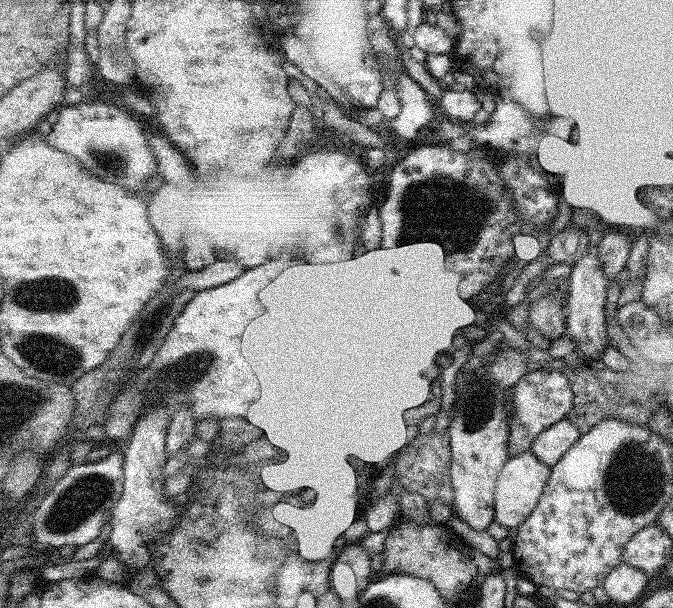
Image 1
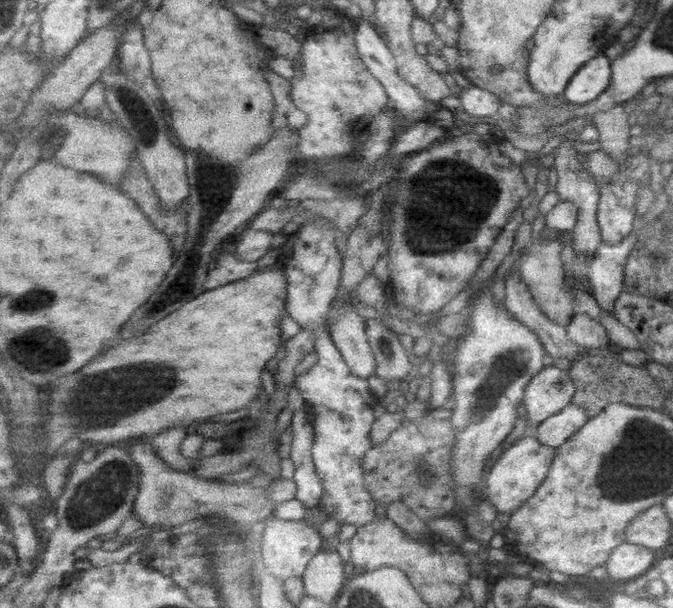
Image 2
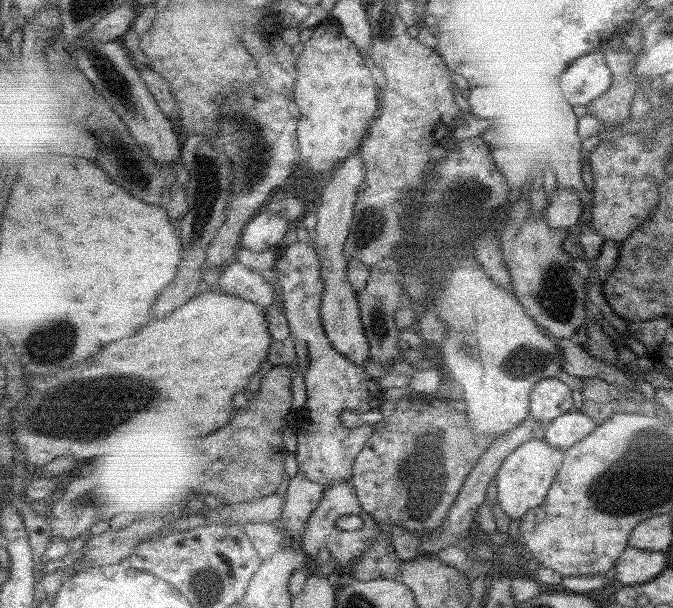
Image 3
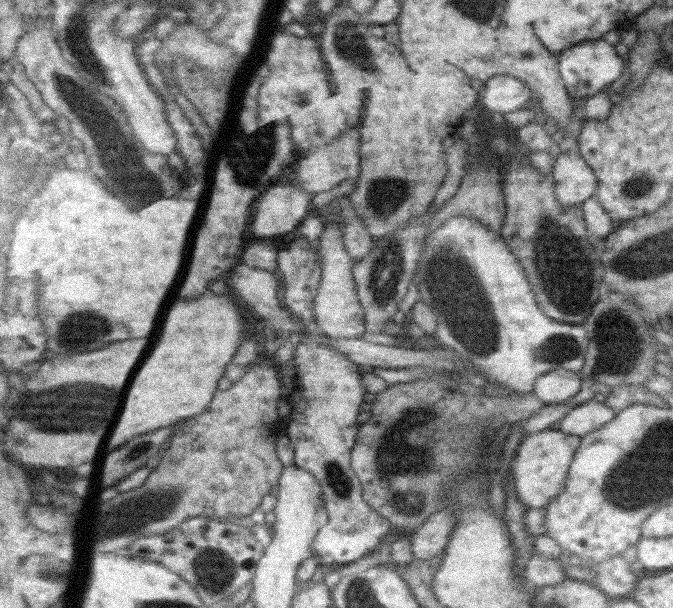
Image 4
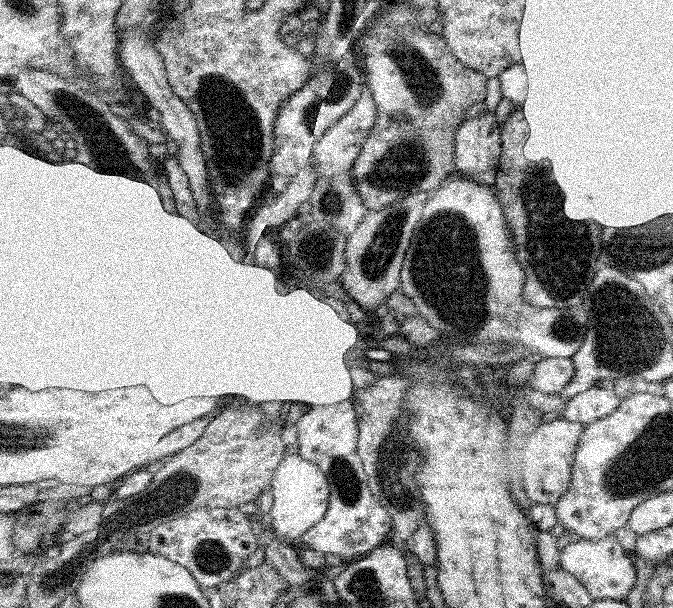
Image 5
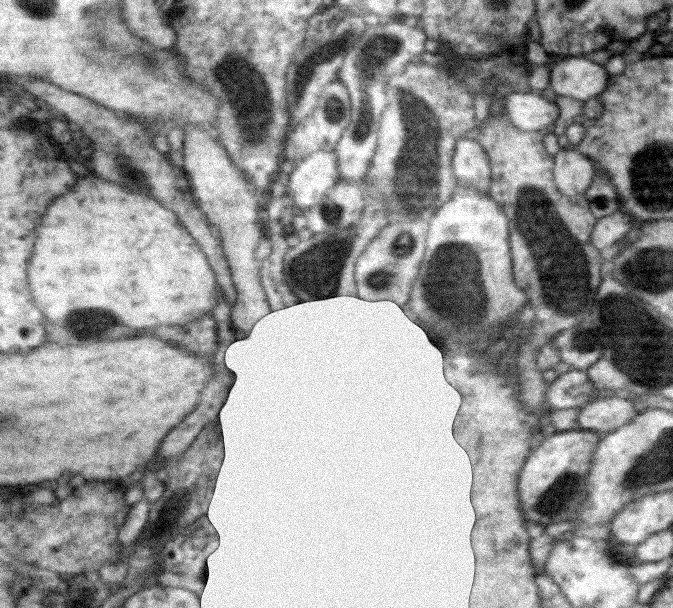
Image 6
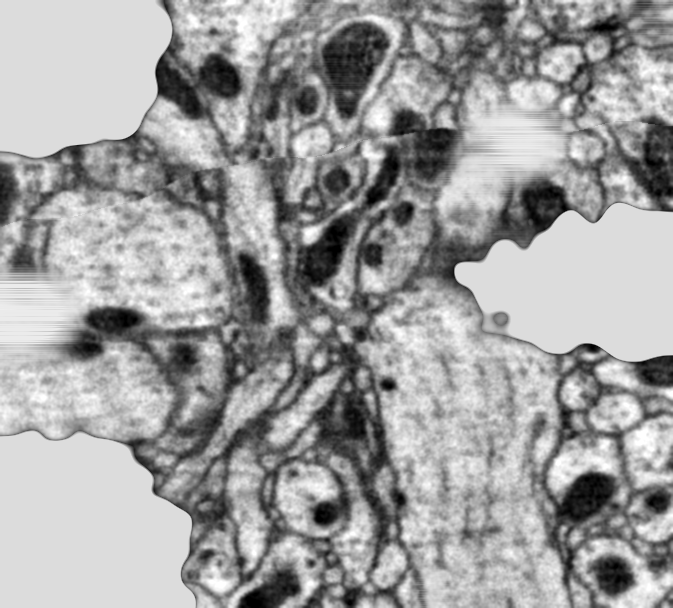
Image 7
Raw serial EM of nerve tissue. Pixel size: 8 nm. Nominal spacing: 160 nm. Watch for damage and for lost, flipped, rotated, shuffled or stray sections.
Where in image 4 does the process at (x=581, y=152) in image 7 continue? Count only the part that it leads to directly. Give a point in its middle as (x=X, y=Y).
(x=576, y=181)

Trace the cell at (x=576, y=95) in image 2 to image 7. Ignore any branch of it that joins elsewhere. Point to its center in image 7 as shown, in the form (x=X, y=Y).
(x=564, y=62)

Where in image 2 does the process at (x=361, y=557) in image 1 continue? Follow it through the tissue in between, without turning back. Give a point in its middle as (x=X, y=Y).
(x=325, y=577)

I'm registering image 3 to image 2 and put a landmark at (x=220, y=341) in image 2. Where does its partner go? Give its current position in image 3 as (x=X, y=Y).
(x=223, y=346)

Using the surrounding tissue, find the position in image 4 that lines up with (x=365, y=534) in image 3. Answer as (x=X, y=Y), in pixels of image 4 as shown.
(x=367, y=523)

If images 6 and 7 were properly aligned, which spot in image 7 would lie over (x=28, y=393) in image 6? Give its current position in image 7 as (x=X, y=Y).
(x=33, y=386)

